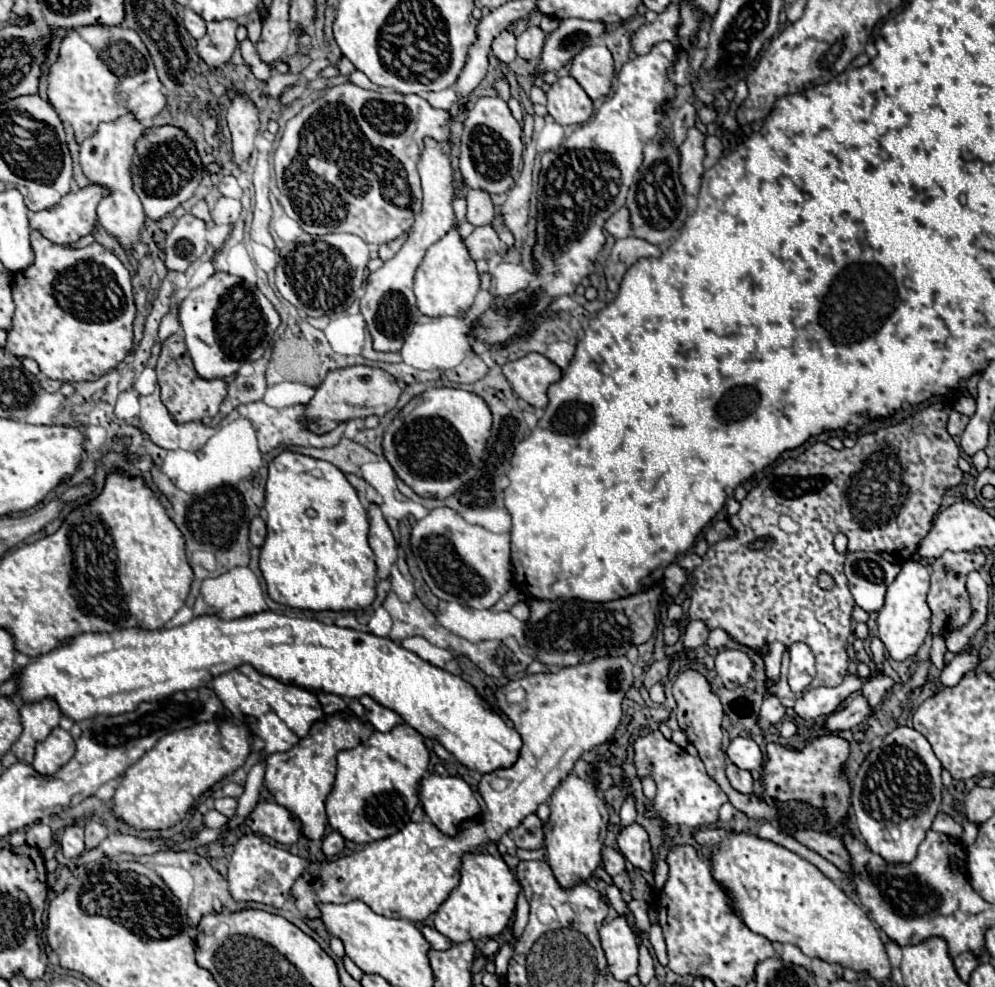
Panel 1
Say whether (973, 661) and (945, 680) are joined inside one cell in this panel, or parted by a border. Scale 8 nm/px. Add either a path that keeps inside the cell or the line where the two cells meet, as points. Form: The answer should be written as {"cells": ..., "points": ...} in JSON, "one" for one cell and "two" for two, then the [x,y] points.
{"cells":"one","points":[[960,668]]}

